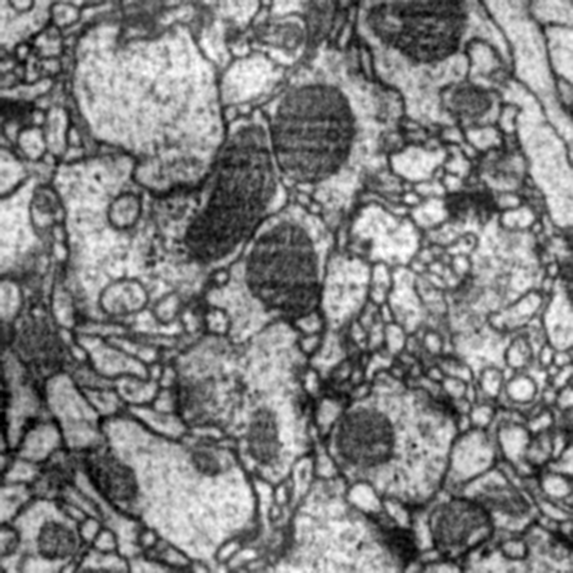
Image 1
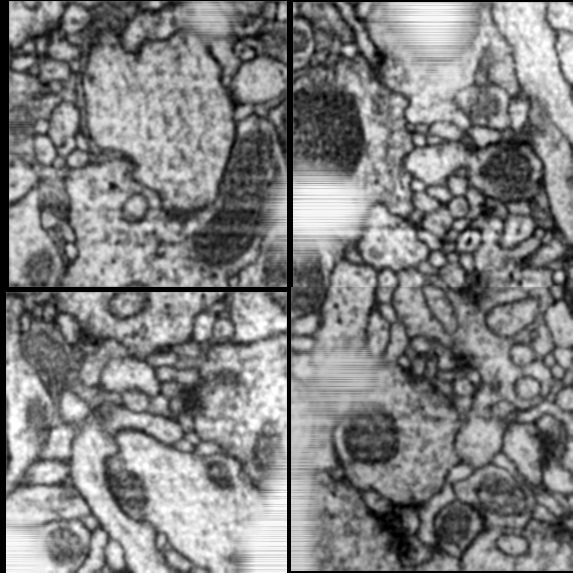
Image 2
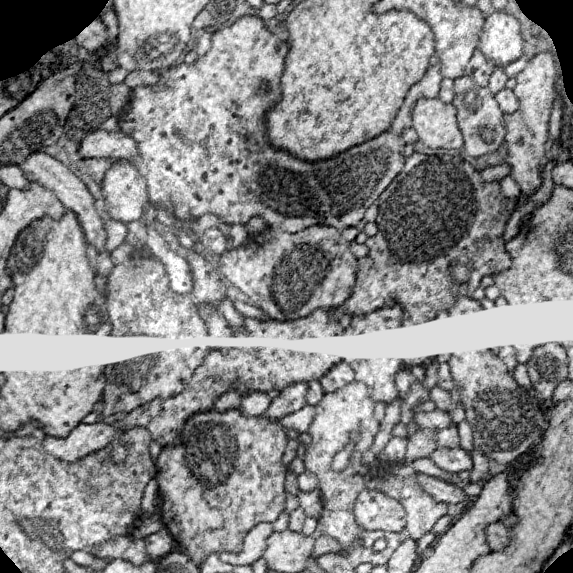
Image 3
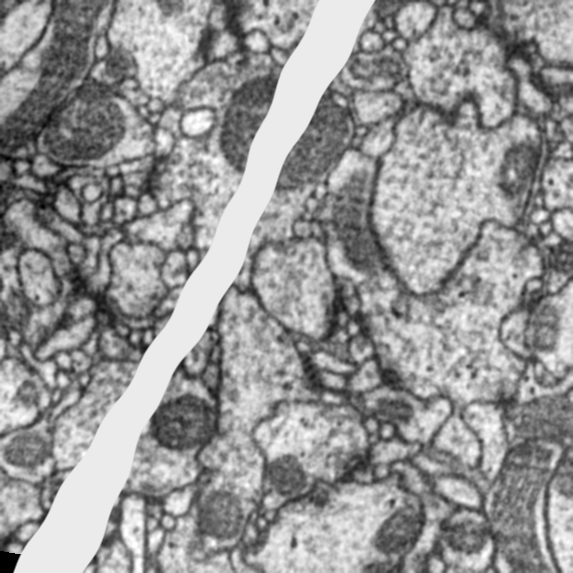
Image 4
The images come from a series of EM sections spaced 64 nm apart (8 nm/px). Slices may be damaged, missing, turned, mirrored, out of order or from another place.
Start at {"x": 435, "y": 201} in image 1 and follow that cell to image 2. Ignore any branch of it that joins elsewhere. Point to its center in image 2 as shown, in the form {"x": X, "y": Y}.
{"x": 439, "y": 223}

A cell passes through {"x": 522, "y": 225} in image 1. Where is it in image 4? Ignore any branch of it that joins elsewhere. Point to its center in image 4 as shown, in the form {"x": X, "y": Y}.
{"x": 64, "y": 205}

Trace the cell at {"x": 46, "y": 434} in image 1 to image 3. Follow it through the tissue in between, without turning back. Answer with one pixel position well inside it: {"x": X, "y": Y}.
{"x": 41, "y": 169}

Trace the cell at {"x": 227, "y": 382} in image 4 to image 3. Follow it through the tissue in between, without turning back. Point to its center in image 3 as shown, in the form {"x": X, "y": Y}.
{"x": 262, "y": 358}

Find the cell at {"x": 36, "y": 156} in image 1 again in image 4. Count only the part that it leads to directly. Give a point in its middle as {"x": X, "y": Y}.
{"x": 564, "y": 223}

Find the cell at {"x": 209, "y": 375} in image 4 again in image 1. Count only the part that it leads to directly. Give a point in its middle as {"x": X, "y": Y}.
{"x": 328, "y": 410}

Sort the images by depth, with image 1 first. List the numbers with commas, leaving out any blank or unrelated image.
1, 2, 3, 4

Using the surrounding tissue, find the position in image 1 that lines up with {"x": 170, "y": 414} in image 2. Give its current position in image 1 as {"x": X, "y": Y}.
{"x": 164, "y": 409}

